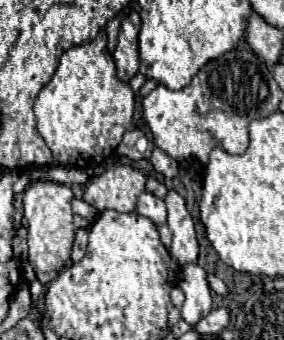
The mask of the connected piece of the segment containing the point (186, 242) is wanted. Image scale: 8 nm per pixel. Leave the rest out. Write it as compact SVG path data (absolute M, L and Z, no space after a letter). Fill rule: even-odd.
M169 190L165 196L165 204L167 204L167 226L173 234L173 244L169 248L171 256L181 266L189 262L197 262L199 244L195 236L193 218L185 208L185 200L175 190Z

